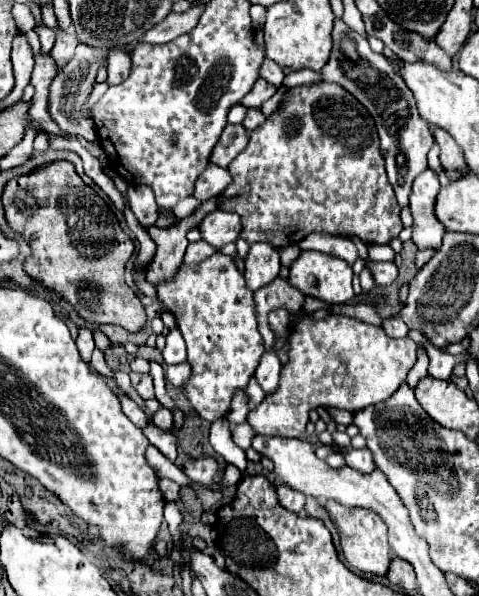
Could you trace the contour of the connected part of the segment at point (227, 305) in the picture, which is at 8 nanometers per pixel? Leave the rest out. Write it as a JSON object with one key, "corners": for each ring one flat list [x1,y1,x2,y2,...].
{"corners":[[221,252,211,258,185,266,181,264,175,280,157,284,159,302,177,316,177,328,187,342,187,360,193,368,185,384,185,396,201,418,213,422,229,410,237,388,245,388,247,374,255,372,263,354,263,338,257,330,254,293,247,290,235,260]]}

